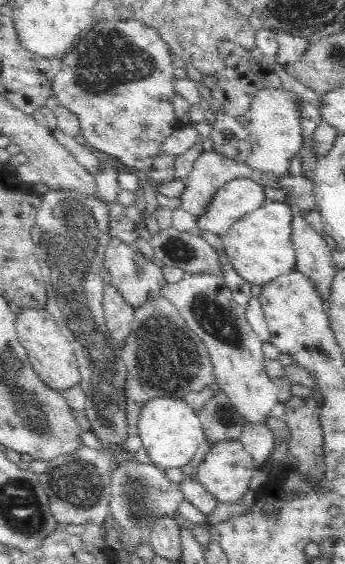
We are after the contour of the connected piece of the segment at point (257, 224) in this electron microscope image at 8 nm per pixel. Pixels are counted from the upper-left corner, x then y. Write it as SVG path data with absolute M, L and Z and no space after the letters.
M266 199L260 208L243 214L223 236L224 253L237 274L251 285L264 286L281 275L295 270L296 257L292 242L294 209L287 200Z

